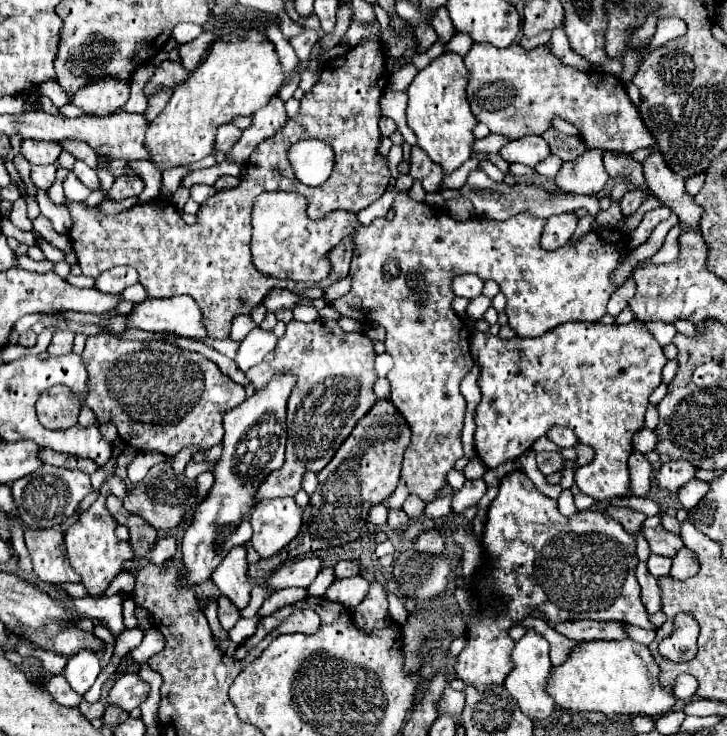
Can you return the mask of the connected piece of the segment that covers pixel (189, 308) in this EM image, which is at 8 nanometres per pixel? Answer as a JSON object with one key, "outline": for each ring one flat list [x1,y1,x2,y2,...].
{"outline":[[190,296,146,300,132,310,128,326,150,332,174,332,196,340,208,338,202,310]]}

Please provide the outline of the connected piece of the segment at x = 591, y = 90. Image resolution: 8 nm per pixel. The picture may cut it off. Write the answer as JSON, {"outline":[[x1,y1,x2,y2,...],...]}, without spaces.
{"outline":[[472,44,464,64,468,68,468,100,474,118,508,140,518,140,524,134,544,134,552,128,554,118,562,118,580,130,586,148,632,152,656,144,620,78,600,72,586,74,566,66,550,52,550,46,524,50,514,44,500,50]]}

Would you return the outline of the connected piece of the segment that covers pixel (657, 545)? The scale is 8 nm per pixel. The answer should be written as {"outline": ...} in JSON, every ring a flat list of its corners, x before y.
{"outline":[[658,526,658,528,642,528,642,532,648,538,650,550,654,554,658,554,658,556,672,558,684,546,684,542,682,542,682,538,678,534,672,534,668,530,664,530,662,526]]}

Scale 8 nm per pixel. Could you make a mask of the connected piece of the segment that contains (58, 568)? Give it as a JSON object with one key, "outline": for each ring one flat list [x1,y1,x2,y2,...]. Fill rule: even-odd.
{"outline":[[24,530,26,546,32,556,34,574,42,582,64,584,64,582,82,582,82,576,76,574,70,566,64,546,64,532,54,530]]}

